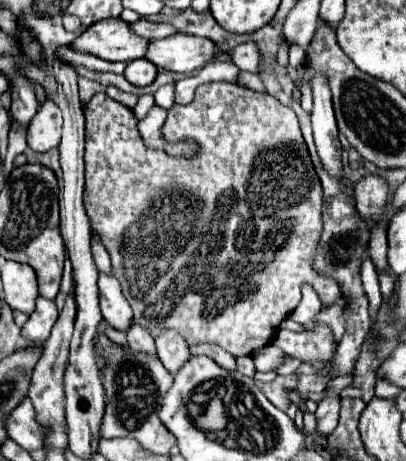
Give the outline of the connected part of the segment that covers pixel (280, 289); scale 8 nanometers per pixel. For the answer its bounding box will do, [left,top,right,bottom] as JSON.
[84,82,342,356]

